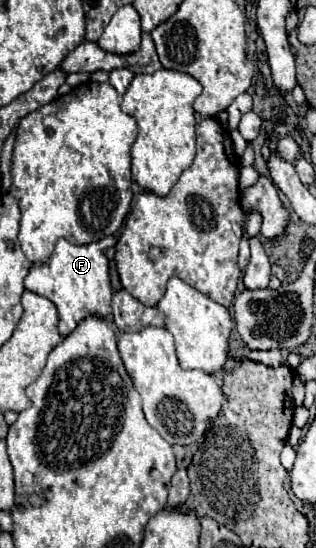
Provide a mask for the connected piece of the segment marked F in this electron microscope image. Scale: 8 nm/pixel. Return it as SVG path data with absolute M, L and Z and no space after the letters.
M112 235L90 245L72 245L66 239L58 239L50 261L42 265L34 265L28 277L24 279L24 287L28 291L42 295L56 305L60 315L58 331L62 337L70 335L82 319L92 315L112 321L112 309L110 309L112 287L108 279L106 249L113 247L116 241L117 239Z

